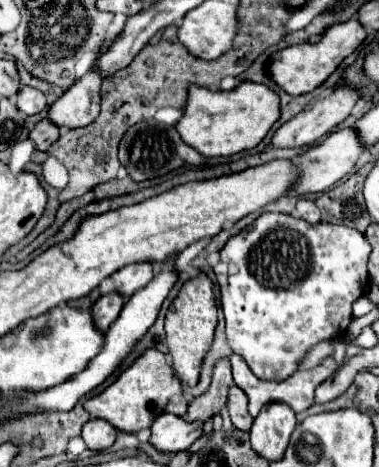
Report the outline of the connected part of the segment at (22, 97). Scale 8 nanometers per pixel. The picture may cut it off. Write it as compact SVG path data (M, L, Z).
M24 86L16 96L16 106L26 116L32 116L32 114L38 114L38 112L42 112L46 108L46 96L36 88Z

